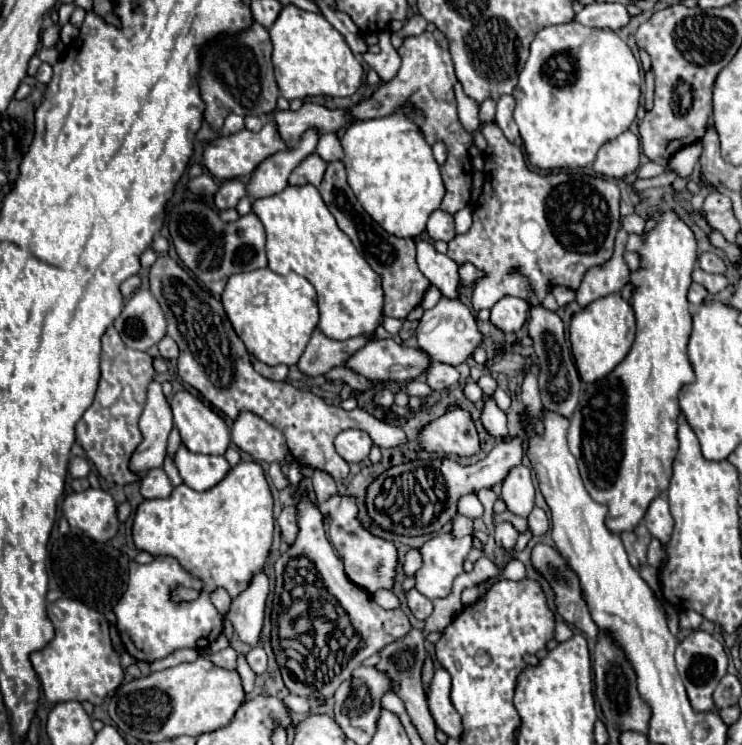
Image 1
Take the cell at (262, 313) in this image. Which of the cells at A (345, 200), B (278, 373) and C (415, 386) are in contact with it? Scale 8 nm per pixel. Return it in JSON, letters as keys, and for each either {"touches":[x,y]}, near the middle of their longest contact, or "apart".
{"A":"apart","B":{"touches":[269,364]},"C":"apart"}

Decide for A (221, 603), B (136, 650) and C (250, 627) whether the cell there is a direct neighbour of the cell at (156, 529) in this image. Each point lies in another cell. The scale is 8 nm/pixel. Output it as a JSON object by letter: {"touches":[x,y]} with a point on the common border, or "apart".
{"A":{"touches":[225,591]},"B":{"touches":[186,570]},"C":{"touches":[248,583]}}

